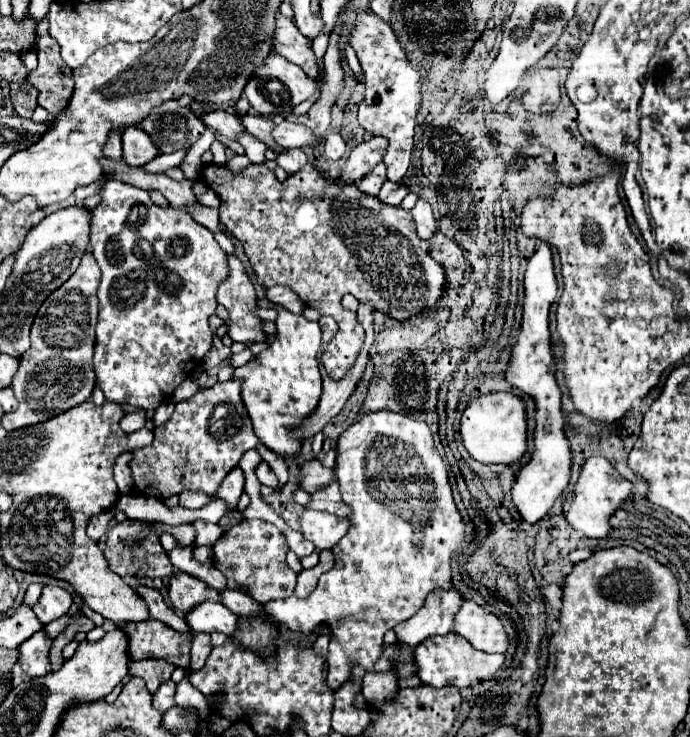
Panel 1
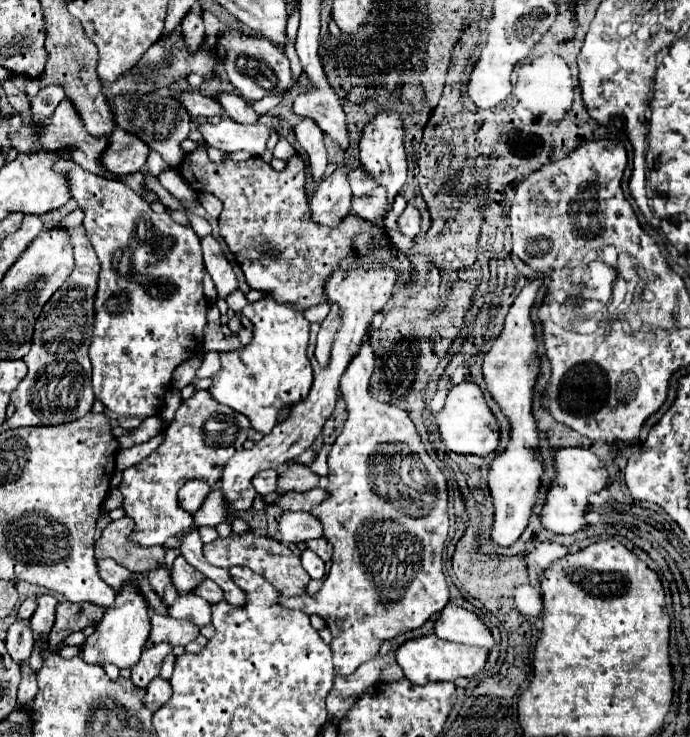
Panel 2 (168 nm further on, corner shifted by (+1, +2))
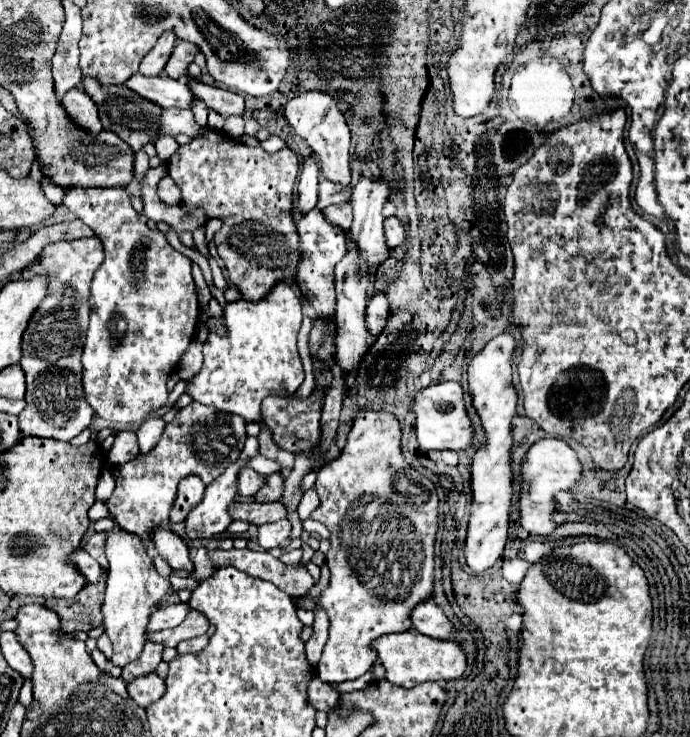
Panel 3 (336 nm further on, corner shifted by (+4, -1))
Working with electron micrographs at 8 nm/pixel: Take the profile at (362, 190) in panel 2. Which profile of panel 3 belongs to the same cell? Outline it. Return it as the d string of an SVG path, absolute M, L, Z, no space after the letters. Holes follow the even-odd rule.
M320 181L318 185L318 207L324 209L332 203L344 203L348 201L350 195L346 191L342 191L338 185L330 183L330 181Z

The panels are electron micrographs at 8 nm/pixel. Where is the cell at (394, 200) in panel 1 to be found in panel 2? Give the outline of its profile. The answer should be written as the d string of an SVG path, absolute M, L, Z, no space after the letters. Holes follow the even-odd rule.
M377 186L371 194L361 196L361 198L353 198L351 200L351 212L359 214L365 220L371 222L383 222L385 216L389 214L387 210L387 190L383 190L383 186Z

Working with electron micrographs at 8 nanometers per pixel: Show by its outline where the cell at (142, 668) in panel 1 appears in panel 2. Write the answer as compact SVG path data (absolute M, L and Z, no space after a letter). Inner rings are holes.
M157 644L149 650L145 650L139 658L139 662L131 668L131 682L139 688L145 688L153 678L159 676L163 660L171 654L171 646Z

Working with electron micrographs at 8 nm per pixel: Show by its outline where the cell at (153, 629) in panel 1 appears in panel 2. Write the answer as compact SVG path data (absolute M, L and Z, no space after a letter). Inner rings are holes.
M153 614L151 616L151 634L145 642L145 648L167 642L169 646L187 646L199 636L199 628L191 622L175 620L171 616Z

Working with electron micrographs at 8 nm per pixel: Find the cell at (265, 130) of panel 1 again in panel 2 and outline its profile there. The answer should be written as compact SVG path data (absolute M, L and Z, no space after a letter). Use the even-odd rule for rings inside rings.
M219 94L217 100L223 106L225 114L229 118L233 118L235 122L239 122L239 124L255 124L257 122L257 116L259 114L255 114L253 108L241 96L235 96L235 94Z

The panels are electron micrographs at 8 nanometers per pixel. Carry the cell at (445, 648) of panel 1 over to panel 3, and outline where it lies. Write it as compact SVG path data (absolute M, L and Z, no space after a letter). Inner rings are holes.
M414 631L392 633L376 639L372 649L378 653L380 663L386 669L386 679L400 687L416 687L424 681L452 681L460 679L466 669L466 655L456 641L440 641L432 637L424 637Z

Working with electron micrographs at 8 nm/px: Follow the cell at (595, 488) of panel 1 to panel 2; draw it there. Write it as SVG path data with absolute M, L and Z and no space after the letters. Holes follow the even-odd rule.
M561 448L555 452L557 478L551 484L547 502L541 510L541 522L547 530L555 534L575 534L587 526L585 514L589 510L589 496L609 488L609 474L605 462L585 448Z

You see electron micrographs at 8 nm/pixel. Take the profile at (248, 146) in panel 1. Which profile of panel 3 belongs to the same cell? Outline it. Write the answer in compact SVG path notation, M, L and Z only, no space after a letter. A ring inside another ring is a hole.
M162 109L158 121L158 135L178 135L186 133L190 137L198 137L206 133L206 127L200 127L190 109Z

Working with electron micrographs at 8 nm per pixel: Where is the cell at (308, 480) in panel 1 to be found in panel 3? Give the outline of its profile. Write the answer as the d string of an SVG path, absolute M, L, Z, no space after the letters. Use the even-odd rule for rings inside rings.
M280 473L268 475L266 477L266 483L264 483L264 489L260 489L260 493L254 495L254 501L258 501L258 503L280 501L282 491L284 491L284 477Z

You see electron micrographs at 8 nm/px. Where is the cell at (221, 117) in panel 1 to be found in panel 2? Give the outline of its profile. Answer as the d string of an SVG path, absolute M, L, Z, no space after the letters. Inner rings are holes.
M171 90L171 94L175 98L183 100L183 106L187 108L187 112L193 118L199 118L199 116L203 116L203 118L223 116L223 108L219 106L219 102L213 100L213 98L201 96L199 92L193 92L193 90Z

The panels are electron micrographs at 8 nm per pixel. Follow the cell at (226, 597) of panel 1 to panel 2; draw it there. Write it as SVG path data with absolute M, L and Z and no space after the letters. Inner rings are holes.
M203 580L203 582L195 588L195 594L199 594L201 598L205 598L205 600L211 602L211 604L215 604L215 602L223 602L223 600L225 600L223 590L221 590L215 582L211 582L211 580Z

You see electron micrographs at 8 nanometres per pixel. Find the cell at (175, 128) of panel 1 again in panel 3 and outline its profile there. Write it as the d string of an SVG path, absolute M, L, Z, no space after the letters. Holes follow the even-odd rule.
M82 77L80 85L84 87L84 91L98 105L100 121L102 121L102 127L106 131L112 131L112 133L120 135L120 139L126 141L134 151L140 151L146 143L156 141L156 135L158 135L156 127L158 127L158 115L160 115L158 105L152 105L144 97L126 89L124 85L100 85L94 77Z

